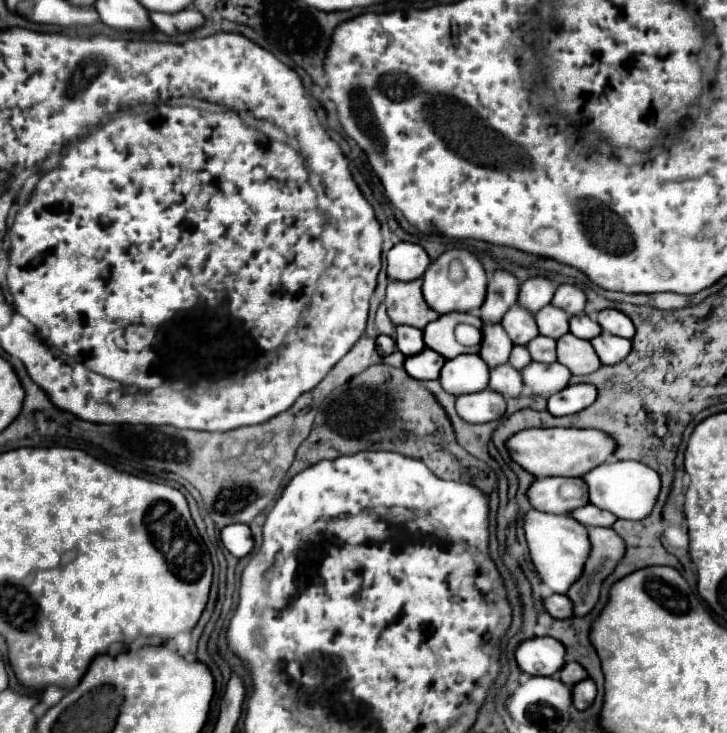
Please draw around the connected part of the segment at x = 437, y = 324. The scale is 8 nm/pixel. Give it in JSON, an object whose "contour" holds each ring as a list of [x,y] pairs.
{"contour":[[[472,313],[442,315],[440,319],[426,325],[426,329],[424,329],[426,347],[436,351],[436,353],[442,353],[442,357],[446,357],[446,359],[454,359],[462,353],[478,353],[478,347],[464,347],[454,339],[454,327],[458,323],[468,323],[468,325],[474,325],[474,327],[482,327],[480,317],[476,317]]]}

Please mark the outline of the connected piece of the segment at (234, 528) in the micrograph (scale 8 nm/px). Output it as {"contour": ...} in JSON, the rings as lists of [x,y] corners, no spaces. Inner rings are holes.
{"contour":[[[232,523],[232,525],[226,525],[222,531],[220,531],[220,539],[224,543],[224,547],[234,555],[234,557],[244,557],[252,551],[254,547],[254,541],[252,541],[252,533],[250,533],[250,527],[244,525],[244,523]]]}

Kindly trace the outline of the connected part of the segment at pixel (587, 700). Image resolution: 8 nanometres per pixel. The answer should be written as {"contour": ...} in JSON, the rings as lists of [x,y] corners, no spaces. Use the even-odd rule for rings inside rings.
{"contour":[[[592,679],[588,681],[580,681],[578,685],[574,685],[572,689],[572,701],[574,701],[574,707],[578,711],[586,711],[596,699],[596,685]]]}

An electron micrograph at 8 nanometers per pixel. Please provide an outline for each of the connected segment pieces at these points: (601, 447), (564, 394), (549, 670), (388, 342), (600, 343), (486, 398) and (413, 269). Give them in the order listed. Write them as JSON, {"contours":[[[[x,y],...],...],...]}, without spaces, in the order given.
{"contours":[[[[526,429],[508,443],[512,459],[534,477],[582,477],[594,467],[606,463],[616,451],[616,441],[598,429]]],[[[578,383],[578,385],[568,385],[560,393],[554,393],[548,399],[548,411],[556,417],[562,415],[572,415],[578,413],[586,407],[590,407],[598,397],[598,389],[590,383]]],[[[534,637],[520,643],[516,661],[528,675],[552,677],[566,665],[566,647],[552,637]]],[[[380,335],[380,337],[376,339],[376,351],[378,351],[380,357],[390,355],[390,353],[394,351],[394,339],[388,337],[388,335]]],[[[600,333],[598,337],[594,337],[594,341],[590,341],[592,347],[596,349],[600,361],[604,365],[616,365],[620,361],[626,359],[626,355],[632,349],[632,343],[628,339],[622,337],[614,337],[610,333]]],[[[484,389],[472,395],[460,395],[456,399],[456,411],[468,423],[490,423],[504,417],[506,399],[498,393],[492,393],[490,389]]],[[[396,243],[386,257],[386,275],[390,281],[414,281],[420,279],[428,265],[430,259],[426,251],[416,245],[416,243]]]]}

